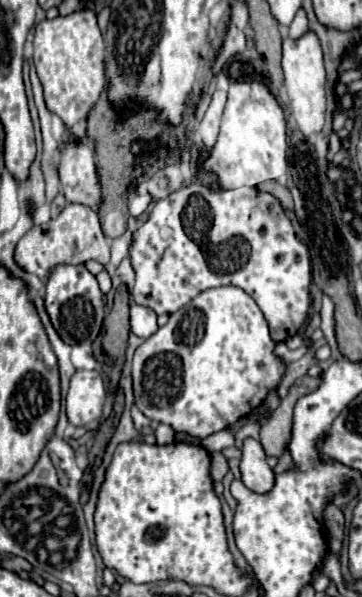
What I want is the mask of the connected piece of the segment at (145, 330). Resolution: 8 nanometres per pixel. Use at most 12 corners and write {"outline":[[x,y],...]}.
{"outline":[[130,305],[130,331],[148,339],[158,329],[156,313]]}

